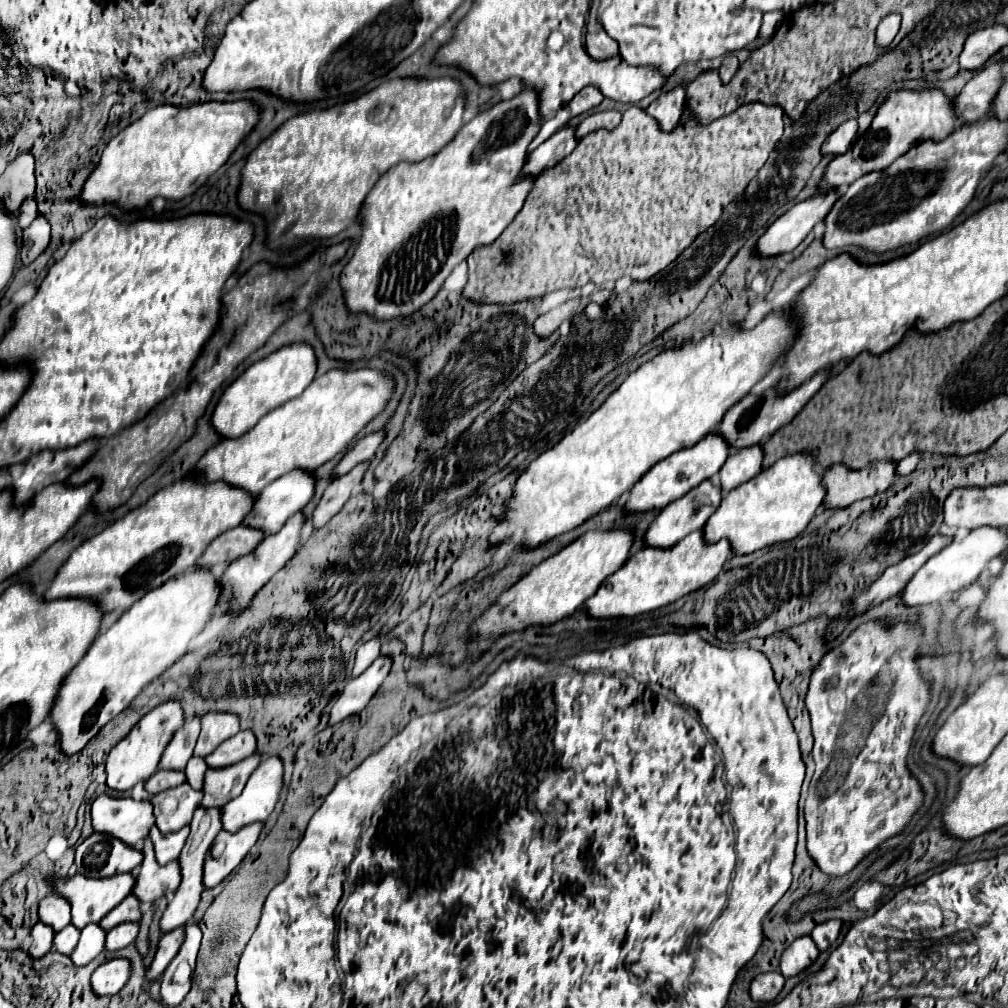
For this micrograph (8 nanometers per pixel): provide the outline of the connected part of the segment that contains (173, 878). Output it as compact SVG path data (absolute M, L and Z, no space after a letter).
M149 838L143 842L143 864L139 872L135 874L135 894L141 902L155 902L157 898L165 896L167 892L175 892L179 886L179 862L167 862L167 864L157 864L153 844Z

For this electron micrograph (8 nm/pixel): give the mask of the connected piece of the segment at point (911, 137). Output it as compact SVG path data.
M927 88L917 92L891 92L889 98L879 106L871 128L859 136L849 152L839 154L829 162L817 188L821 194L829 194L839 186L849 186L871 170L887 168L887 164L895 162L899 156L903 156L903 152L909 152L909 148L919 144L919 140L941 140L943 136L949 136L955 126L957 116L953 112L953 100L949 100L941 90Z

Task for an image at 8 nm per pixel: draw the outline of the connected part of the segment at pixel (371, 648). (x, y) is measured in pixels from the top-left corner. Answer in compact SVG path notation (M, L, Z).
M371 638L369 642L365 642L357 650L357 654L355 654L355 666L353 666L353 672L351 672L353 678L359 676L359 674L363 674L373 664L373 660L379 656L379 648L381 648L379 638Z

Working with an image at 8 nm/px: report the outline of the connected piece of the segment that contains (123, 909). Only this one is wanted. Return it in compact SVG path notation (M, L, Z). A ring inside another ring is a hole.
M127 896L127 900L123 900L123 904L115 906L115 910L111 910L101 922L99 926L109 932L111 928L115 928L121 922L139 922L141 912L139 912L139 900L135 896Z

